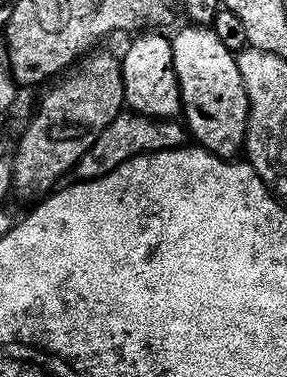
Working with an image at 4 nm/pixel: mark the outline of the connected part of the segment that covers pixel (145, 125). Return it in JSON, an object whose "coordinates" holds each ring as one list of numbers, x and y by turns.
{"coordinates":[[123,112,110,124,107,132,87,148,84,156,78,160,75,167,76,177,83,182,94,182,103,176,111,176,123,164,127,164,136,158,142,158,145,154,158,154,168,150,180,150,190,141,191,135,180,121,167,118,148,118,142,114]]}

